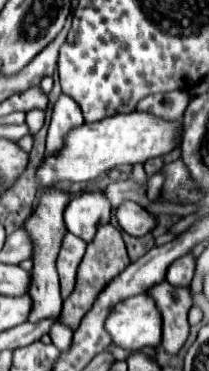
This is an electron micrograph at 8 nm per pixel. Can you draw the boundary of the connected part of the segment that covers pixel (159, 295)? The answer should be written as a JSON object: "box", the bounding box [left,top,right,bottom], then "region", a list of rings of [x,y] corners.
{"box":[146,281,192,353],"region":[[[162,281],[146,291],[156,301],[156,307],[162,315],[162,347],[168,353],[176,353],[188,337],[188,309],[192,307],[190,289],[172,287],[168,281]]]}

